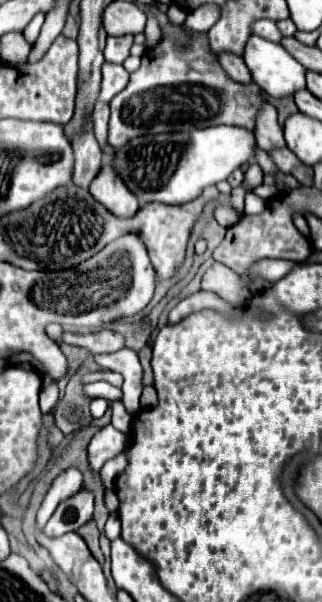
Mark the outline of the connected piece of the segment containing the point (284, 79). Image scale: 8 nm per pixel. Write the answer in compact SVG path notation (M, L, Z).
M251 35L245 53L251 79L271 97L287 97L305 89L305 67L279 43Z

